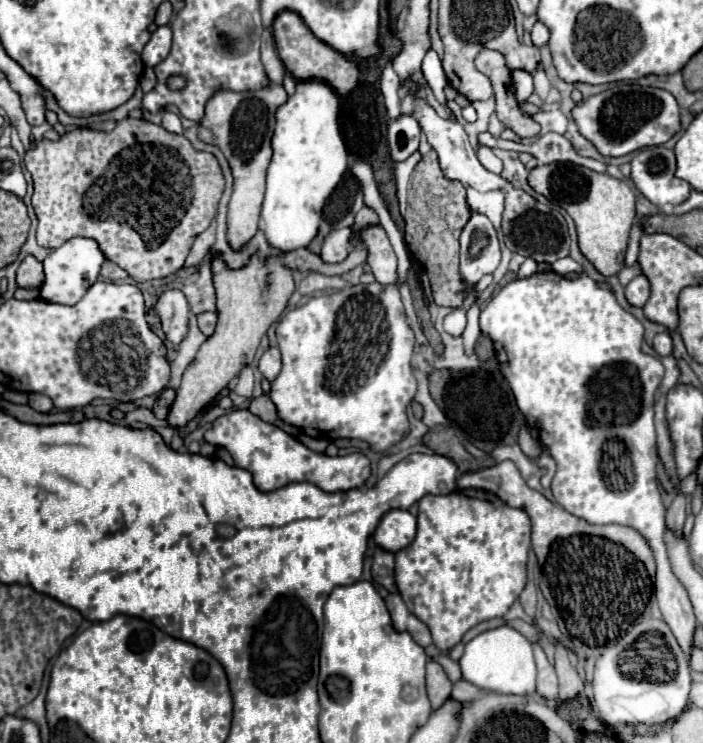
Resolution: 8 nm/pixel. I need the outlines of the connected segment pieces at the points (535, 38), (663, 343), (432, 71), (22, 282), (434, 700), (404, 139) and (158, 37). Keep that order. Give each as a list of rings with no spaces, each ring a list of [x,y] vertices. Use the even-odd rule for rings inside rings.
[[[536,22],[536,26],[532,28],[530,36],[532,36],[532,44],[536,48],[540,48],[540,46],[544,46],[548,42],[548,28],[542,22]]]
[[[668,332],[656,334],[652,346],[654,346],[654,350],[656,350],[660,356],[670,356],[670,354],[672,354],[672,338],[670,338],[670,334],[668,334]]]
[[[428,50],[428,54],[424,56],[424,62],[422,62],[422,72],[424,72],[424,78],[428,82],[428,86],[432,88],[436,100],[446,106],[446,96],[444,96],[444,86],[448,84],[446,80],[446,74],[444,74],[444,68],[442,68],[442,62],[438,58],[438,54],[434,50]]]
[[[24,258],[16,272],[16,282],[20,288],[39,288],[43,284],[44,278],[42,262],[36,258]]]
[[[428,662],[426,664],[426,692],[430,698],[432,710],[438,710],[450,698],[450,690],[452,690],[452,684],[446,672],[442,670],[442,666],[436,662]]]
[[[400,116],[388,126],[388,150],[392,162],[404,162],[418,150],[420,126],[414,116]]]
[[[160,26],[160,28],[156,28],[156,30],[152,32],[148,44],[146,44],[144,50],[142,50],[142,60],[144,60],[144,64],[150,66],[150,68],[156,66],[156,64],[160,64],[160,62],[168,56],[170,46],[172,46],[172,30],[170,30],[170,26]]]

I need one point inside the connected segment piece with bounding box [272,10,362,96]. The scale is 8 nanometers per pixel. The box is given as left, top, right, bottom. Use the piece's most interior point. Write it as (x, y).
(307, 58)

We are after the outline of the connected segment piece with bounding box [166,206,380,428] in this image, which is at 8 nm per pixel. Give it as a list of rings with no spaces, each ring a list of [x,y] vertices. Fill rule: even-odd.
[[[362,208],[356,218],[354,218],[354,246],[348,254],[346,260],[338,262],[338,264],[326,264],[322,262],[320,256],[312,254],[306,248],[282,254],[278,258],[272,258],[268,262],[260,262],[258,256],[252,256],[248,266],[240,268],[240,270],[228,270],[224,262],[214,258],[214,288],[216,288],[216,306],[218,306],[218,326],[216,332],[202,344],[202,348],[198,350],[194,362],[184,370],[182,376],[182,384],[176,390],[176,398],[174,404],[166,416],[168,426],[172,428],[180,428],[186,426],[204,406],[208,406],[218,392],[244,368],[252,362],[256,348],[262,340],[262,336],[266,334],[266,330],[270,328],[272,322],[276,322],[280,318],[280,314],[284,312],[288,298],[294,292],[294,278],[292,278],[292,270],[300,270],[300,272],[320,272],[326,276],[334,276],[334,274],[344,274],[360,264],[366,262],[366,246],[362,242],[362,230],[368,226],[378,226],[378,216],[376,212],[372,212],[370,208]]]

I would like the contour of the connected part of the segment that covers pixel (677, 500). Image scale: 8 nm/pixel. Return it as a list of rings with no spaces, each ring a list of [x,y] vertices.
[[[676,492],[672,504],[666,510],[666,524],[668,524],[668,528],[672,528],[676,532],[682,532],[684,518],[686,518],[686,494]]]

